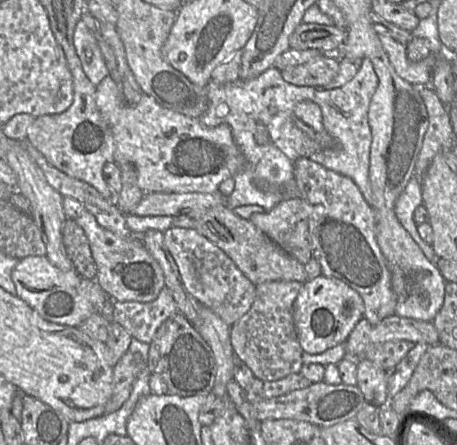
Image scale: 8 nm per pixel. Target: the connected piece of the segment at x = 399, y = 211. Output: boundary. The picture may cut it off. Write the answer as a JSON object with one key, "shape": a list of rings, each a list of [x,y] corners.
{"shape":[[[414,174],[396,200],[394,210],[401,225],[418,244],[428,260],[435,264],[440,258],[437,257],[432,246],[421,238],[414,221],[414,211],[419,205],[422,205],[421,182]]]}

